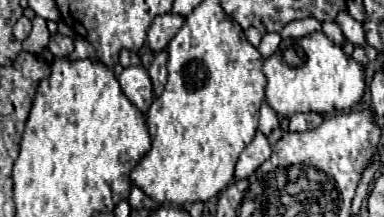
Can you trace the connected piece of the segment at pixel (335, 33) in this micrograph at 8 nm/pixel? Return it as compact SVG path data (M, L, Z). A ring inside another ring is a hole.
M323 21L323 23L321 23L321 29L323 29L323 33L325 33L333 43L343 45L345 37L343 37L343 33L341 33L341 29L339 29L339 25L337 25L335 21Z

